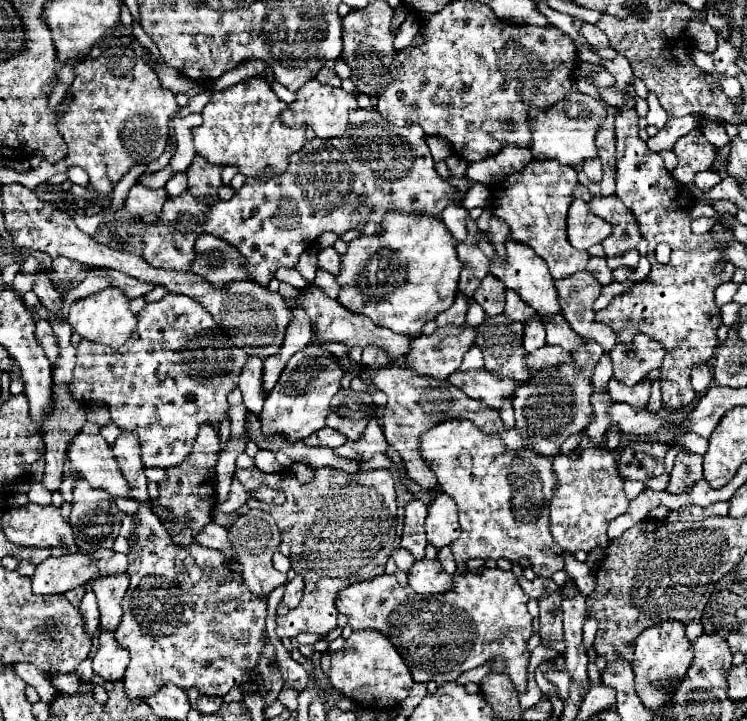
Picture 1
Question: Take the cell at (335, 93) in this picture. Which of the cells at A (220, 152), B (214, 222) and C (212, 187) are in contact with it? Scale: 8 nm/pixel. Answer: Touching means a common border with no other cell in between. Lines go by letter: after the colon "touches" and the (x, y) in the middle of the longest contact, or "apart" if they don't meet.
A: touches (287, 124)
B: touches (334, 137)
C: apart

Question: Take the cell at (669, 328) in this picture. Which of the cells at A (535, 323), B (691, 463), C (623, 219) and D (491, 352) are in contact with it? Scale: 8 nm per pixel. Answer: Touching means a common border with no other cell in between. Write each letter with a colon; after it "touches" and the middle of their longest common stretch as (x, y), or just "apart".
A: apart
B: apart
C: touches (631, 211)
D: apart

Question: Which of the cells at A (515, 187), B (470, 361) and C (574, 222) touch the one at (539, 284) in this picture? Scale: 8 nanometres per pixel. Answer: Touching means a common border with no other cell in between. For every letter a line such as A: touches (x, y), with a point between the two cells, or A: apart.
A: touches (536, 254)
B: apart
C: apart

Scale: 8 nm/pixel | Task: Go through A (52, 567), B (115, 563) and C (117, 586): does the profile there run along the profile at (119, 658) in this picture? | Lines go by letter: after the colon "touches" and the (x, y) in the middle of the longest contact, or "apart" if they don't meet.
A: apart
B: apart
C: touches (107, 628)

